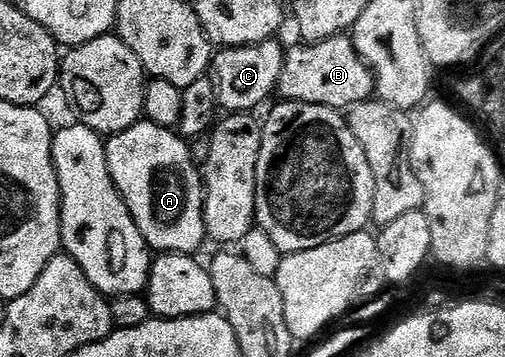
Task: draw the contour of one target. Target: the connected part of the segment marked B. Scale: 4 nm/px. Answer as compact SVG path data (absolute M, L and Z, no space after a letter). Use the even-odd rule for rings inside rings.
M347 34L335 35L321 43L304 43L299 46L289 46L284 56L284 72L278 88L281 100L351 109L373 98L376 78L372 76L372 68L360 60L360 54Z

